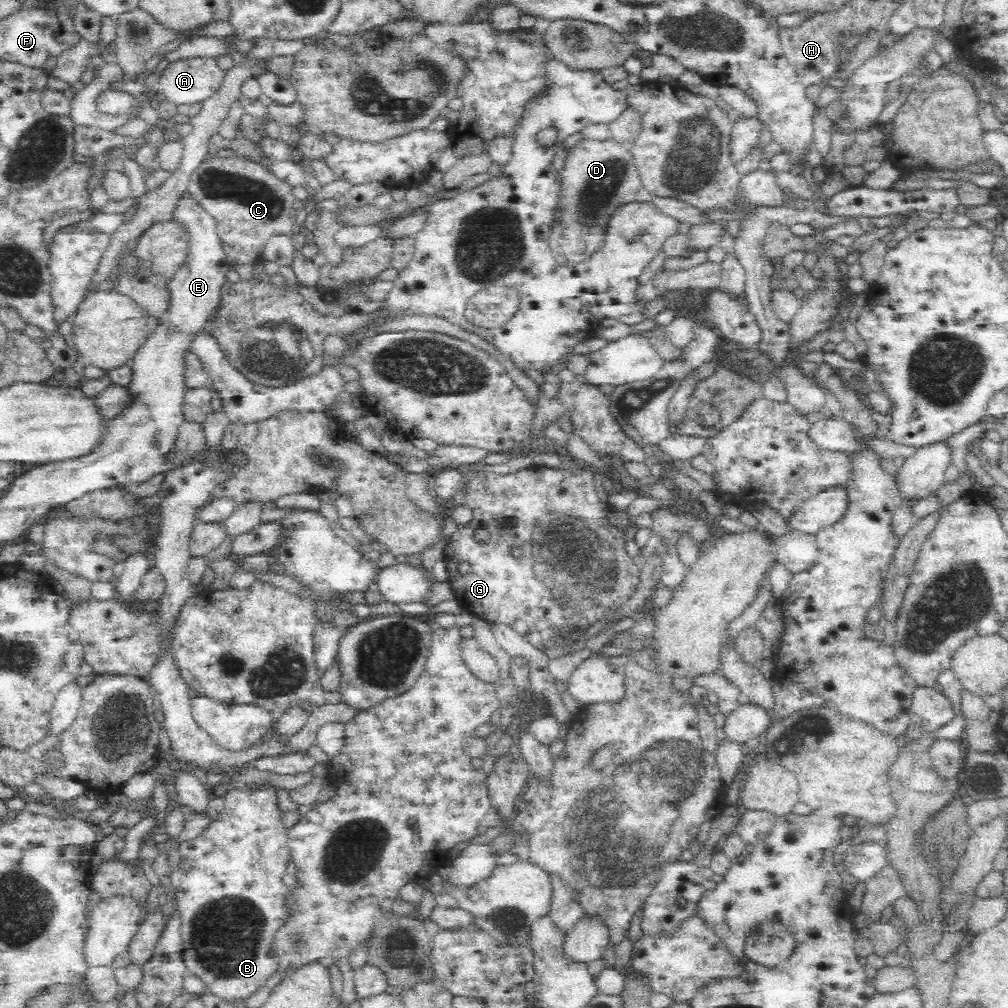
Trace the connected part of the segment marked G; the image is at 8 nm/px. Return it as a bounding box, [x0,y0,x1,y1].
[443,464,640,650]

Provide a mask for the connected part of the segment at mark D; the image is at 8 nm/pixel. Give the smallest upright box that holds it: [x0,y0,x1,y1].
[548,138,654,264]

